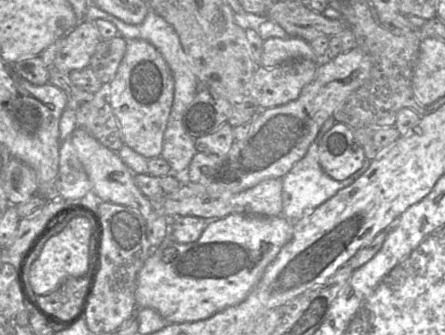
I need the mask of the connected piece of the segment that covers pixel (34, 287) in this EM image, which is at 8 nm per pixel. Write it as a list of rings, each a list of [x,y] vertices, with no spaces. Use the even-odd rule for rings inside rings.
[[[78,217],[61,233],[45,241],[39,256],[24,273],[27,286],[30,286],[32,292],[36,295],[47,295],[57,290],[67,278],[86,277],[92,266],[92,244],[95,234],[95,223]]]

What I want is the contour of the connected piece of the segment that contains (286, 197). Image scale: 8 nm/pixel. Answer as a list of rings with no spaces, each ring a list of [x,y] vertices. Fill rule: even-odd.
[[[333,117],[325,121],[305,156],[282,178],[282,215],[291,221],[303,218],[336,195],[341,189],[352,184],[369,168],[372,162],[366,159],[360,170],[342,181],[334,180],[324,172],[319,163],[319,144],[325,133],[336,123]]]

